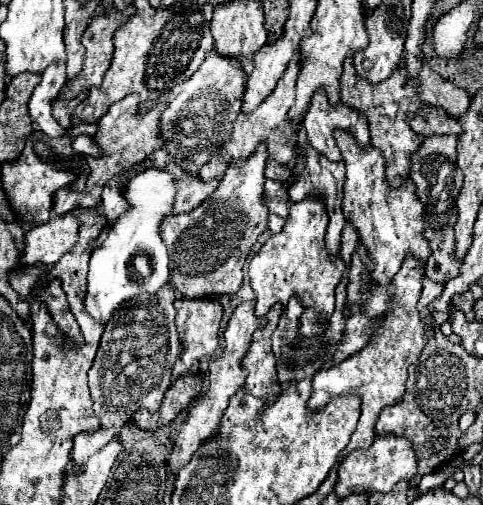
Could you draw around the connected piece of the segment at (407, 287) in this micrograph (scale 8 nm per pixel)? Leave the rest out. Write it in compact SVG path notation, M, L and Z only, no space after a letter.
M405 258L403 266L391 280L391 286L395 288L393 290L395 294L391 294L391 300L389 300L391 308L387 310L383 322L373 328L369 342L359 352L345 358L343 362L333 362L329 368L319 370L319 374L315 374L311 380L311 384L313 384L313 392L309 396L311 410L319 410L319 408L327 406L327 402L335 396L349 396L353 392L361 396L359 424L357 424L357 430L351 434L349 444L341 452L341 458L353 450L367 450L373 444L375 422L377 422L379 414L385 408L395 406L403 398L407 370L411 364L417 362L423 346L427 344L429 336L433 334L433 330L421 322L419 312L415 308L419 294L421 294L423 274L425 274L425 268L419 266L419 262L415 262L415 258Z

